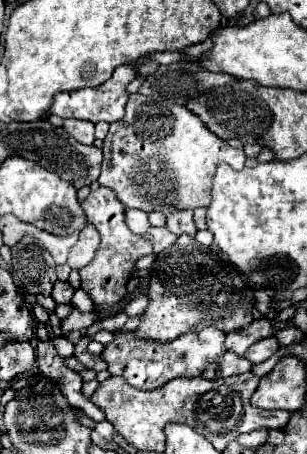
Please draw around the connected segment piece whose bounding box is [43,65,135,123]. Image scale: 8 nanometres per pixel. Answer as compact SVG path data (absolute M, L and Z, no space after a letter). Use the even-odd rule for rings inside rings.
M125 65L125 67L119 67L113 77L99 85L99 87L93 87L93 89L79 89L79 91L69 91L69 93L57 93L53 97L53 103L49 107L49 111L43 115L43 117L49 117L49 115L57 115L61 119L83 119L83 121L91 121L91 123L99 123L99 121L107 121L107 123L113 123L113 121L119 121L125 113L125 103L127 103L127 93L125 93L125 87L135 79L135 65Z

